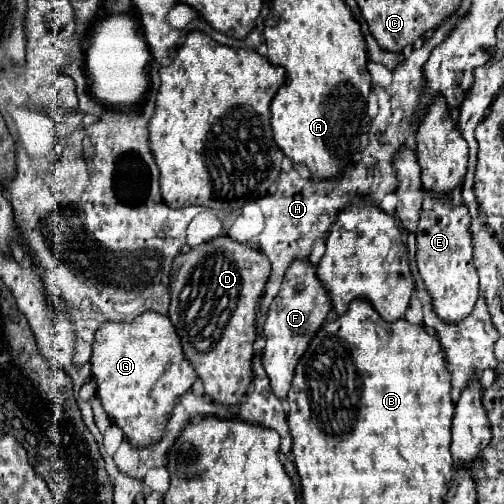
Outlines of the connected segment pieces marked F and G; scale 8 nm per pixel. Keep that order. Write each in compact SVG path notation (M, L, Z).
M292 260L288 272L284 274L282 288L276 294L276 300L272 300L264 322L266 348L262 354L262 364L272 382L272 390L276 392L276 396L286 398L286 392L292 384L294 368L300 356L306 352L310 338L326 320L330 308L332 308L332 300L320 278L316 276L316 266L310 260Z
M144 312L144 316L138 316L136 320L132 320L132 324L104 322L96 330L90 364L92 364L92 376L98 384L98 398L102 400L106 414L122 428L128 440L136 446L146 446L162 436L164 420L172 412L174 400L180 394L188 392L196 380L192 366L182 354L180 338L176 336L176 330L170 318L158 312Z

